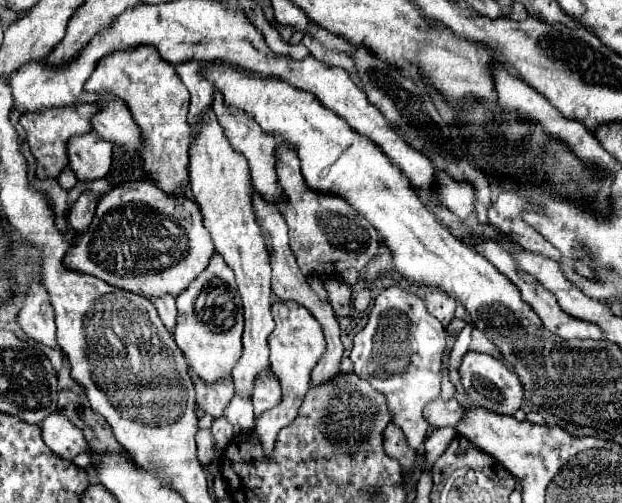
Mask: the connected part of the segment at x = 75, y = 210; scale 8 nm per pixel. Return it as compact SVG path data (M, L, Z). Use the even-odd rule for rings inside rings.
M86 193L70 207L68 223L76 231L76 235L86 235L92 219L94 219L94 213L96 213L96 203L98 203L98 195Z

